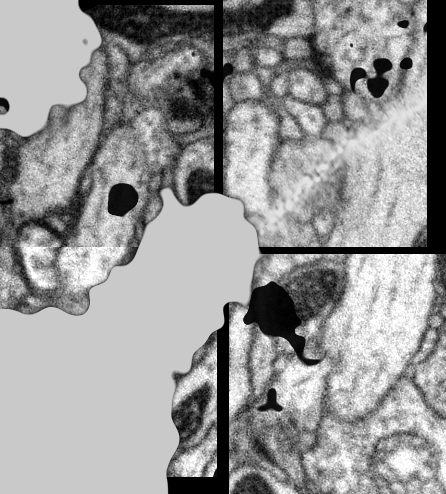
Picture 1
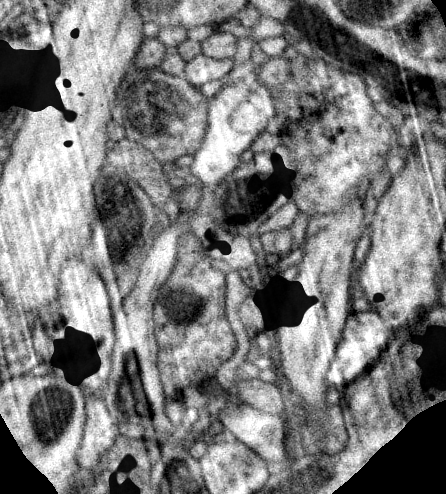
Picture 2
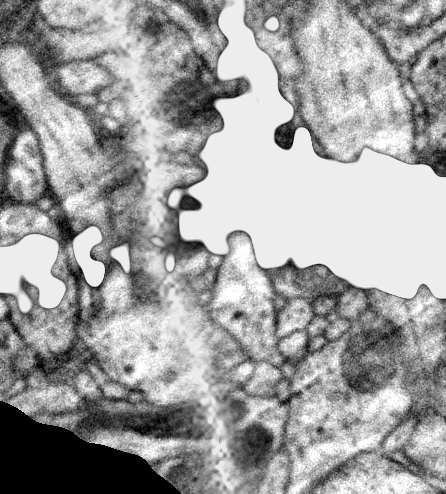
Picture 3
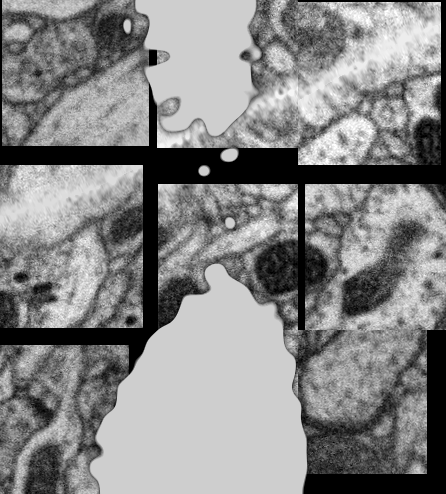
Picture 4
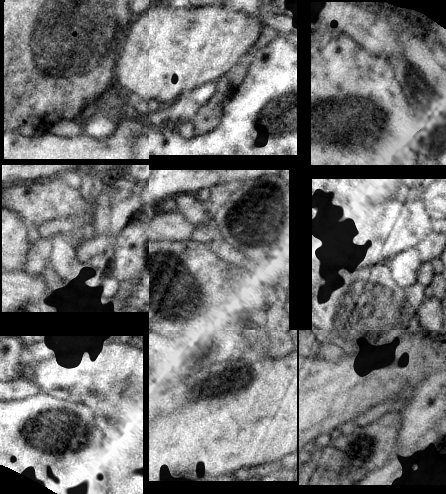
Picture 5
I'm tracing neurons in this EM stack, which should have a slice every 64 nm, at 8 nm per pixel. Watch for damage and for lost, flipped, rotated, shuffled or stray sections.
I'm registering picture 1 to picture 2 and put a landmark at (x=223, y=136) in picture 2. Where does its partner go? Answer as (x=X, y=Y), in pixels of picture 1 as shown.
(x=254, y=159)

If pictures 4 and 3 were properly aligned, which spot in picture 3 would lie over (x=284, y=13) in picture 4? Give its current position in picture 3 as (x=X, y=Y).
(x=389, y=329)

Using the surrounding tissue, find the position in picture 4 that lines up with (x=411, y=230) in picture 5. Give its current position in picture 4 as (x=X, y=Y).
(x=352, y=123)

